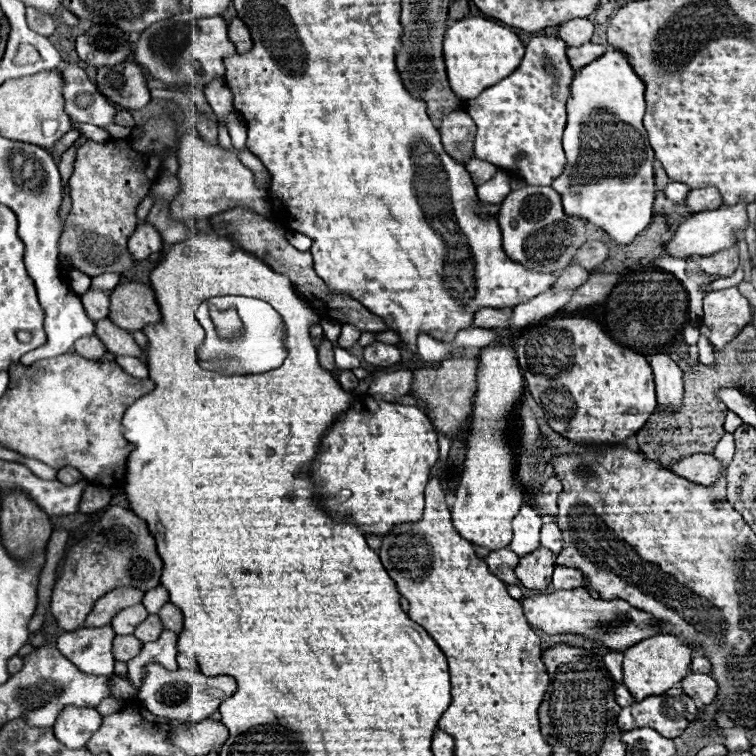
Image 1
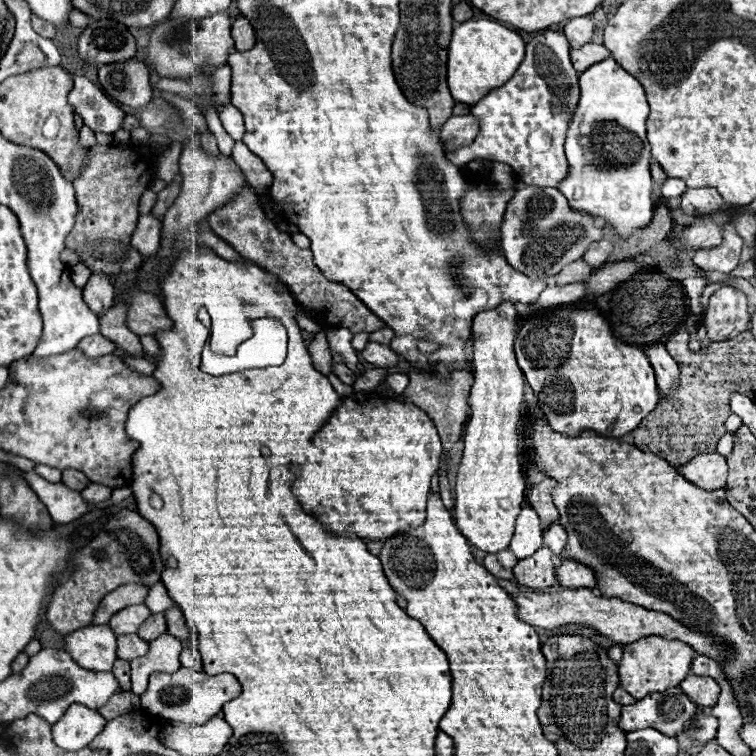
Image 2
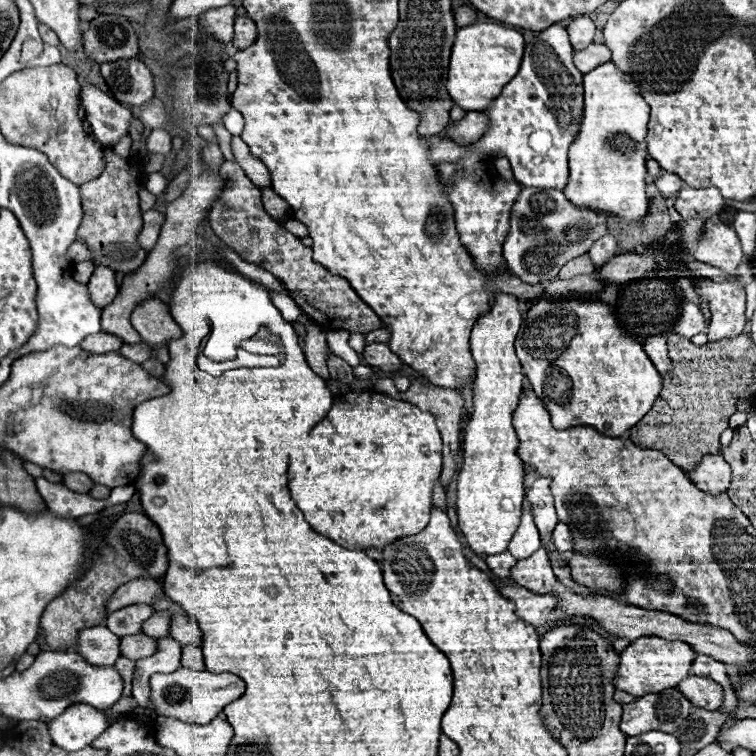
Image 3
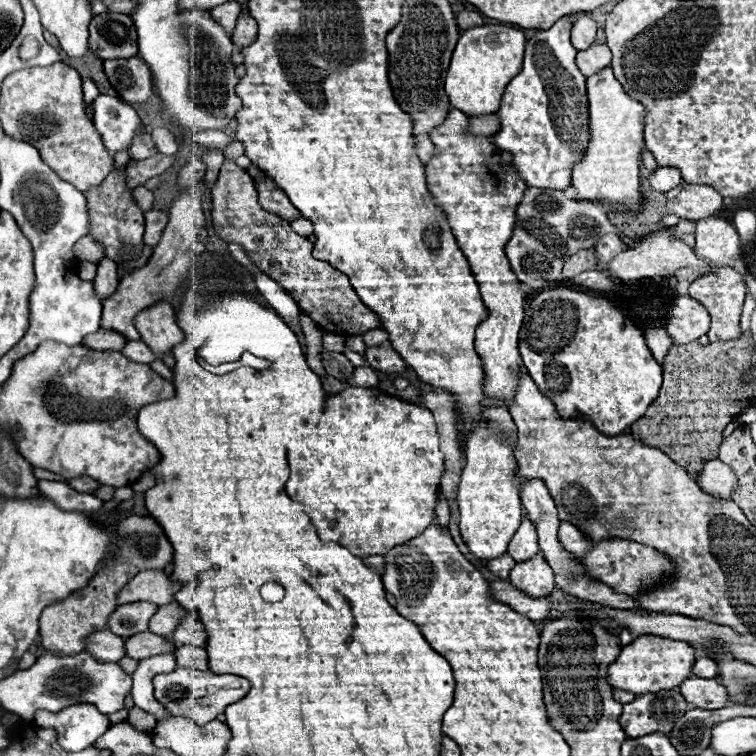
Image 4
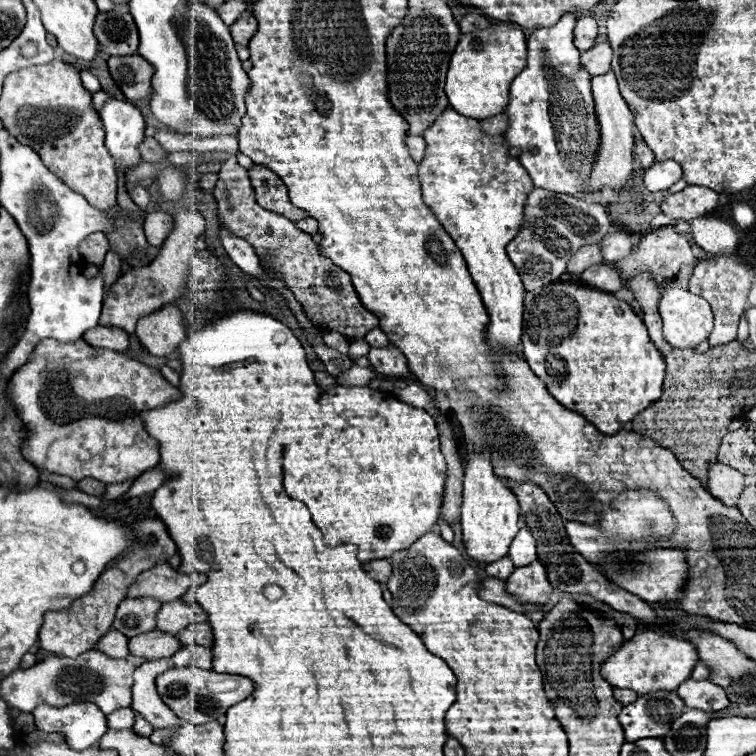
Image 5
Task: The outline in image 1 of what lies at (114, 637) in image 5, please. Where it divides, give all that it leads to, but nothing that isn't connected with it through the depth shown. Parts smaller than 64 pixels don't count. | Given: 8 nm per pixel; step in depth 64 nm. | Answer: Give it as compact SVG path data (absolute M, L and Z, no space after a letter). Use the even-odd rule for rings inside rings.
M100 626L96 630L74 630L58 636L58 650L84 674L94 676L112 676L114 658L112 658L112 626Z

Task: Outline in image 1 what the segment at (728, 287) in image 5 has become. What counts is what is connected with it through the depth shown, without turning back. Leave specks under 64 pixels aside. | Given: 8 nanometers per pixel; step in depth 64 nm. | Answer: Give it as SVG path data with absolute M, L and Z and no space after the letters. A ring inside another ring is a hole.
M736 286L714 290L704 296L700 332L714 348L724 348L732 342L748 322L752 322L752 308Z

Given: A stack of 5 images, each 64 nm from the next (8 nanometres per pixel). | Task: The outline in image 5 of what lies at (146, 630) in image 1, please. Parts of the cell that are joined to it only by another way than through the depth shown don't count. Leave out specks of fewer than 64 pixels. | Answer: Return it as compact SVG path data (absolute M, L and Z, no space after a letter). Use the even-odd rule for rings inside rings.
M174 600L174 602L162 604L162 610L158 612L158 618L156 618L158 630L166 632L166 634L178 634L194 620L206 622L206 612L196 604L186 606L184 600Z

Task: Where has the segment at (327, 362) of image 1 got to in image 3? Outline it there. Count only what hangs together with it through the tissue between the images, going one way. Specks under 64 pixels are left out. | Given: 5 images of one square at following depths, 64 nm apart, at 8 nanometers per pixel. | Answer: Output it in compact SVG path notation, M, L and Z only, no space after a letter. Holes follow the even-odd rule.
M308 328L306 330L306 346L304 346L306 360L310 368L320 374L322 378L328 378L326 358L328 358L328 346L326 346L326 332L322 328Z

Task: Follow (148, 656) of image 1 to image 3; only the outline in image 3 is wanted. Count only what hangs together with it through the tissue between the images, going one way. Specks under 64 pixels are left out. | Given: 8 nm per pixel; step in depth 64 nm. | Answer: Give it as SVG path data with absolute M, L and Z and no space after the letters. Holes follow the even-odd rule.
M166 636L166 638L158 640L156 654L136 662L132 696L138 700L138 704L142 708L148 706L148 696L150 696L148 680L150 680L150 676L160 674L160 672L176 672L182 666L180 664L180 652L182 652L182 646L178 642L174 642L174 638Z

